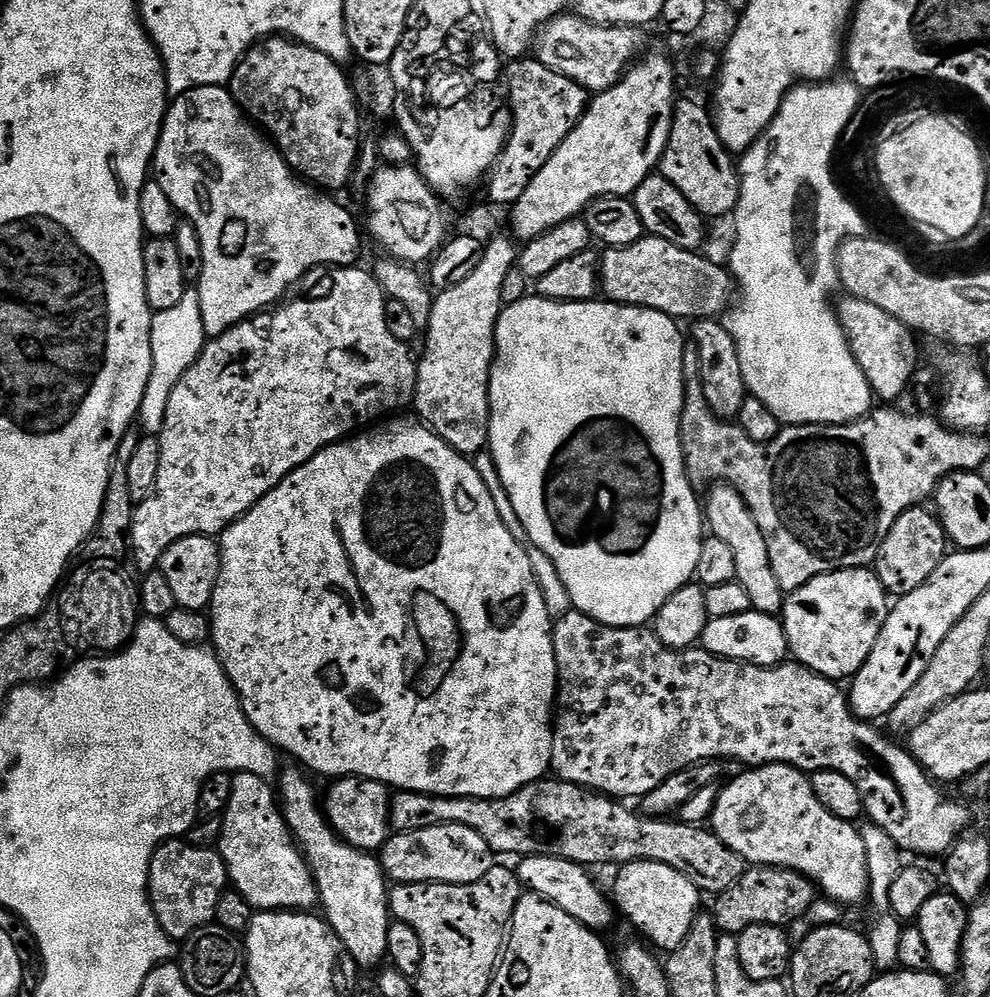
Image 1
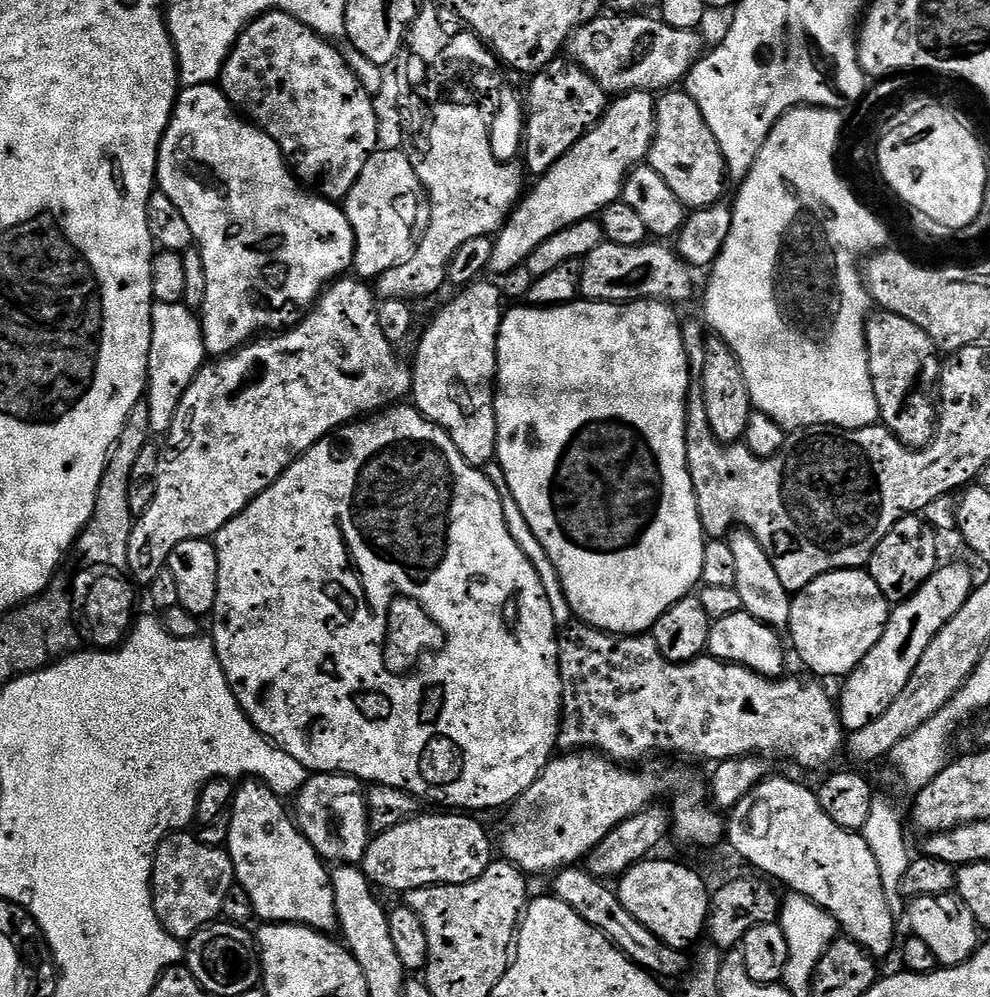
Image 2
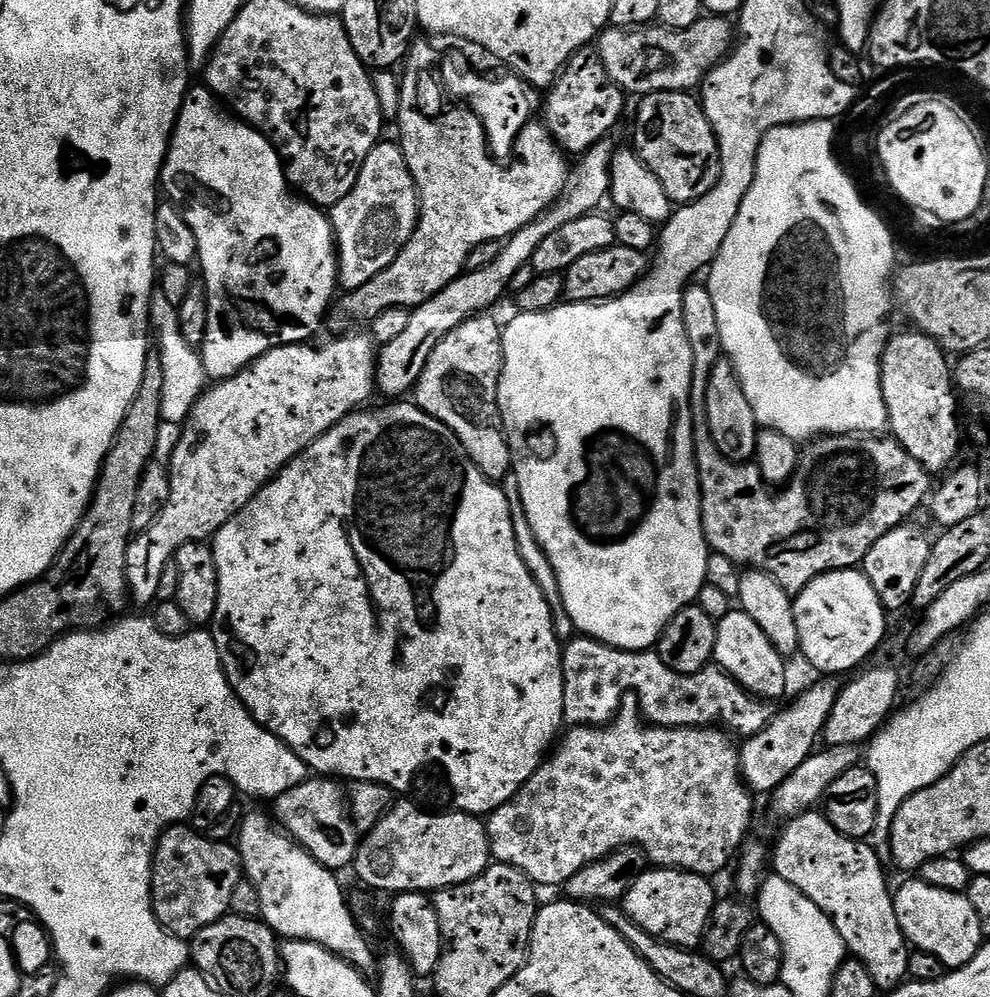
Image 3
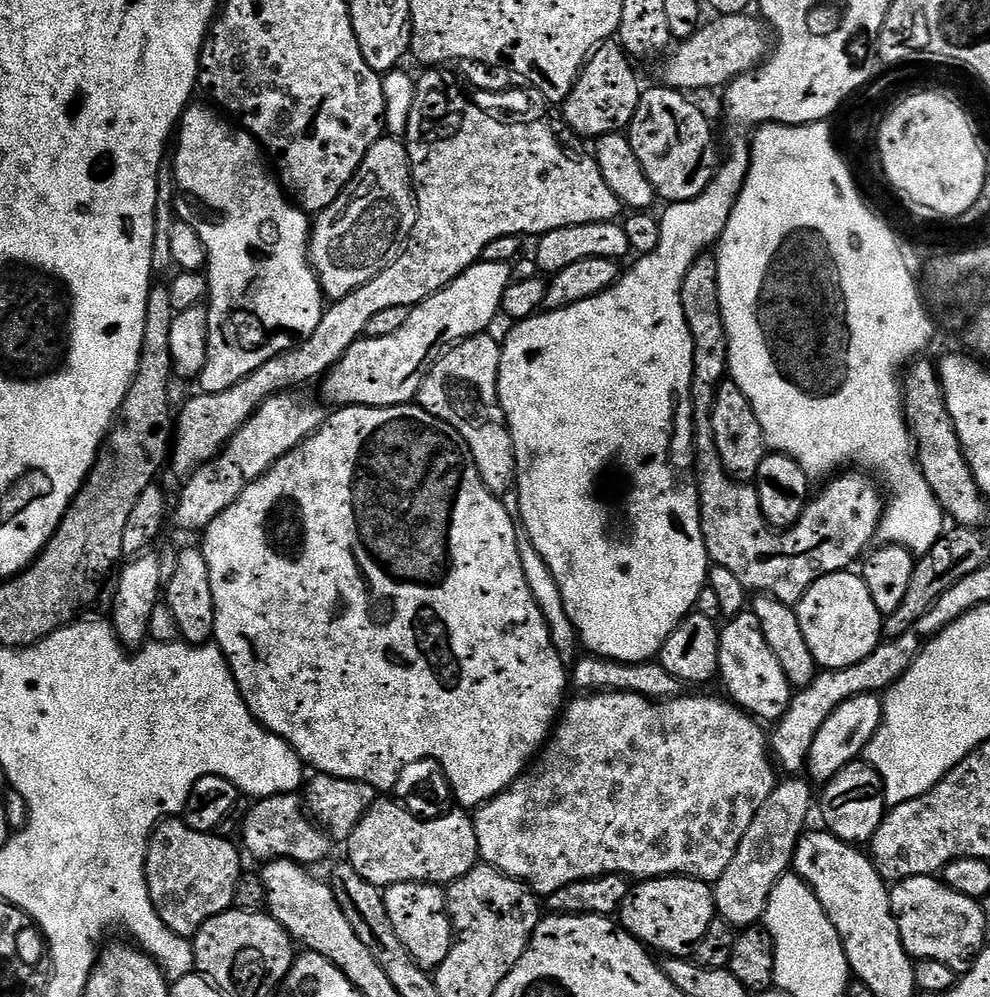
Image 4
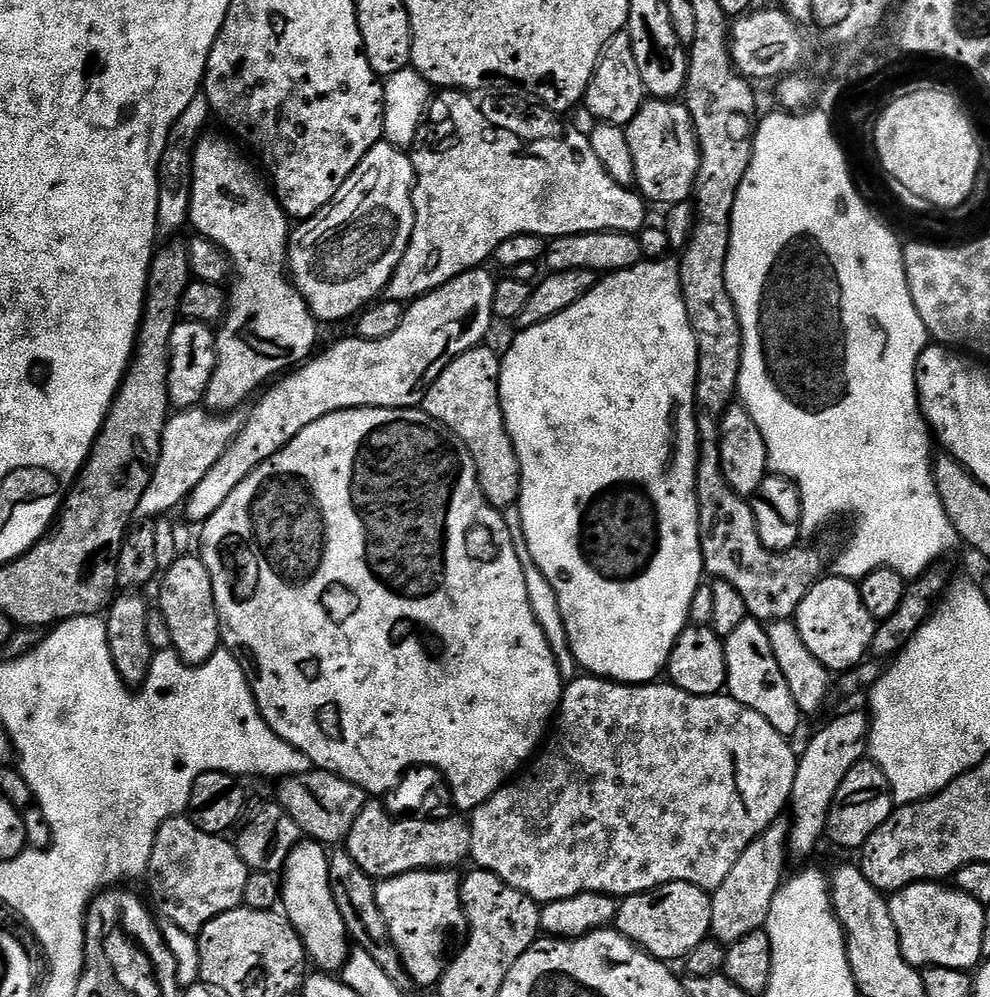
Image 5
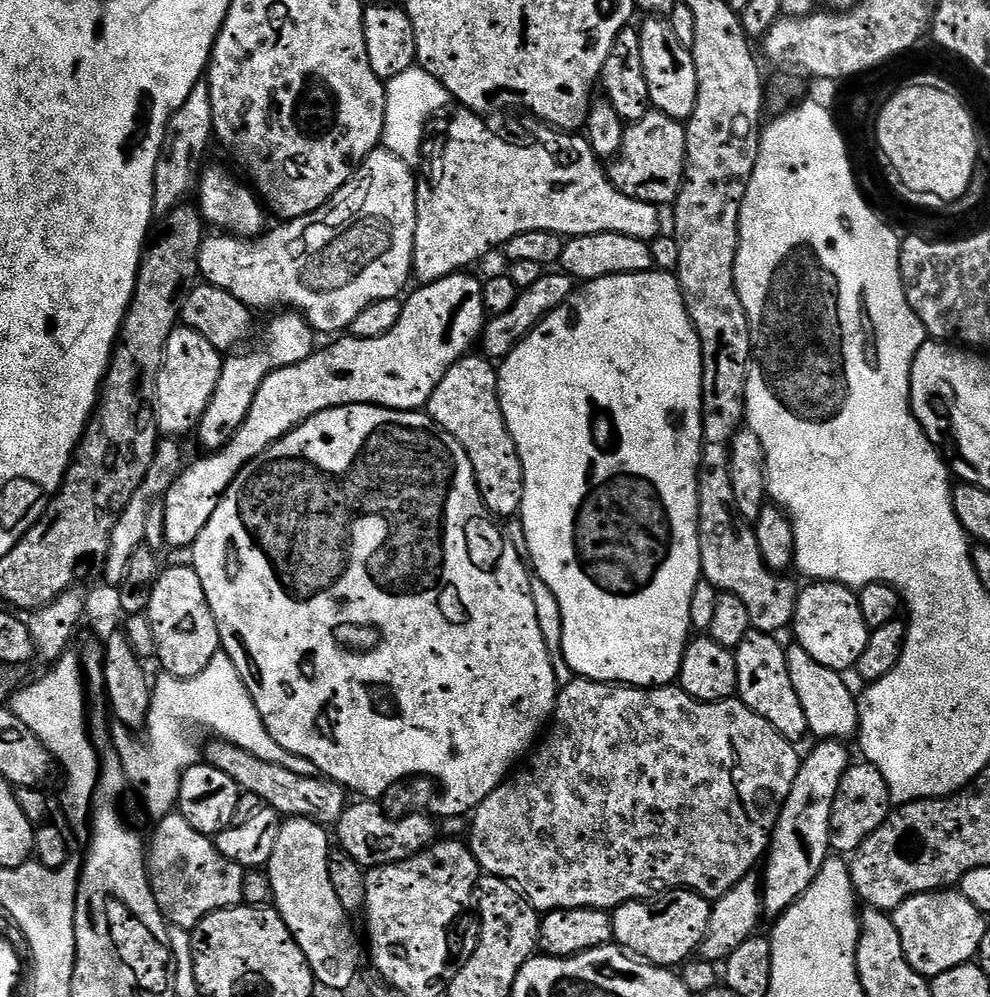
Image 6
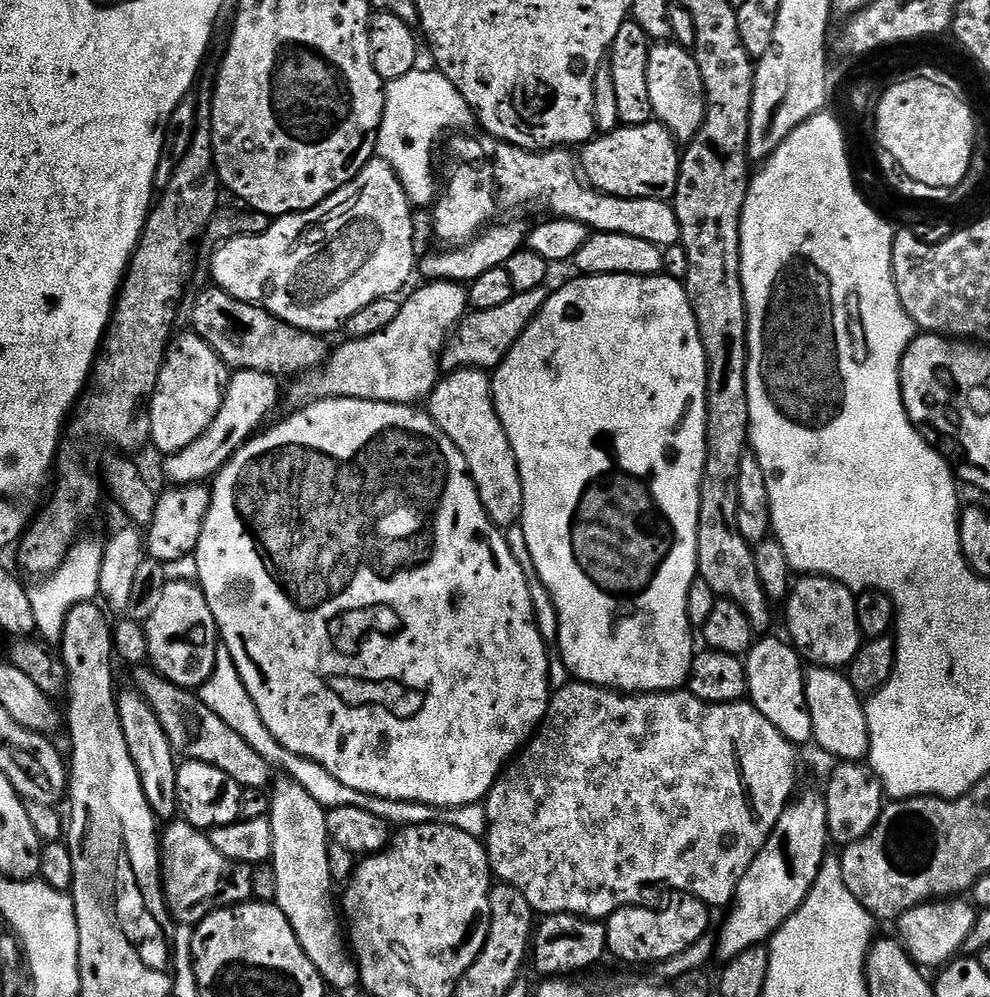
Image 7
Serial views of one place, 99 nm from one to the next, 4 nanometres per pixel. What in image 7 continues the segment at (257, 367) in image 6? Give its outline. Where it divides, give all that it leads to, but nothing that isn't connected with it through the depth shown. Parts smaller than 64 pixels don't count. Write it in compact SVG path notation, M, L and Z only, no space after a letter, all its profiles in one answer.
M261 372L231 373L227 388L224 389L222 406L218 410L218 418L210 422L210 426L190 446L177 452L167 453L164 460L164 476L172 486L185 484L204 484L211 481L221 468L226 467L232 455L239 450L247 440L252 439L261 431L264 419L271 414L280 398L281 381L275 376L267 376Z

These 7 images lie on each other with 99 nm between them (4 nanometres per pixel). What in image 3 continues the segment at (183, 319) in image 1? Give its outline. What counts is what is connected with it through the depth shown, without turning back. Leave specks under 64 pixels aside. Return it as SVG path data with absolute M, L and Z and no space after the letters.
M158 282L152 285L148 318L151 331L154 333L155 347L156 344L160 347L160 349L158 349L158 355L162 362L162 404L160 406L160 419L165 425L177 424L177 426L180 426L187 421L189 413L192 412L193 405L196 404L200 395L206 390L204 358L190 342L186 342L186 338L180 329L180 314L177 305L167 302L166 294L163 293Z

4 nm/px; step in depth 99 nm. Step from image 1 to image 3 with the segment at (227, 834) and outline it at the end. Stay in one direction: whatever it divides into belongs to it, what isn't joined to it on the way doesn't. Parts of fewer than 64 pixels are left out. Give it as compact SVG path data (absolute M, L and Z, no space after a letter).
M267 811L252 812L240 824L240 833L234 839L234 847L240 853L240 866L243 875L258 892L260 903L260 916L263 923L267 924L277 937L284 940L305 940L314 942L336 956L340 956L353 964L360 972L372 974L378 968L377 953L372 953L368 945L366 932L352 916L349 897L344 897L344 888L333 869L322 866L313 856L297 844L287 832L281 830L274 823L273 817Z

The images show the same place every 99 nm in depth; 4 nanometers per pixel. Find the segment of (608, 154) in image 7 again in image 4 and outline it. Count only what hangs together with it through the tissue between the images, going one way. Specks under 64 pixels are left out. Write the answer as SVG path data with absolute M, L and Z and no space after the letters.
M645 87L641 91L638 110L626 135L657 197L668 204L677 204L698 198L712 181L718 167L716 136L703 110L692 101L695 99L677 89L659 87Z

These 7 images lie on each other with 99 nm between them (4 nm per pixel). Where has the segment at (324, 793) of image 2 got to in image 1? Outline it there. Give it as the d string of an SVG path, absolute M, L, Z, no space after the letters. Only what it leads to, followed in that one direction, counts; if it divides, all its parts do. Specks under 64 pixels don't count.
M342 776L322 800L324 815L328 817L330 826L350 846L363 852L379 853L390 835L388 815L392 792L387 784L371 780L365 776Z

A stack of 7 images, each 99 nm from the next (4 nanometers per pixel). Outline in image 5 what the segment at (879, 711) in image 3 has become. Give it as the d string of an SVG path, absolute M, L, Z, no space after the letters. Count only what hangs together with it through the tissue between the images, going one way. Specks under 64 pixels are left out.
M844 712L836 716L799 753L794 774L794 790L790 801L790 831L788 847L791 855L808 856L825 839L828 831L828 815L834 794L842 786L842 778L868 751L870 716L864 712Z

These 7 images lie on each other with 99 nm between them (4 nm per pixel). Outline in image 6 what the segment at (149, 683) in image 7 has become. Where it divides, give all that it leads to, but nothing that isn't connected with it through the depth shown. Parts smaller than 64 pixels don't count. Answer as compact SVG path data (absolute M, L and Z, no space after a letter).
M212 738L209 741L208 745L203 745L203 759L222 770L222 774L230 774L230 778L238 782L241 793L258 794L265 805L279 812L281 817L302 816L325 826L334 826L348 808L349 793L338 782L321 778L319 775L294 774L294 770L286 770L286 766L254 758L250 750L242 750L242 746L231 744L228 740Z

